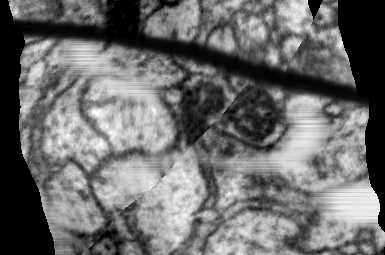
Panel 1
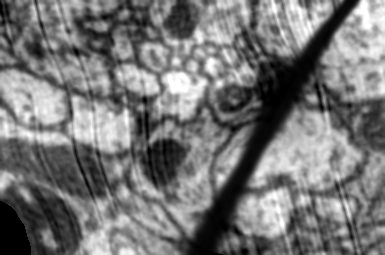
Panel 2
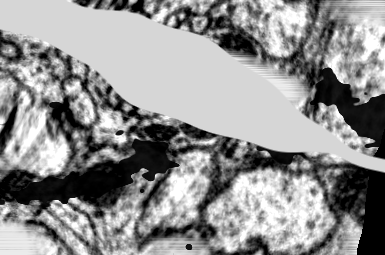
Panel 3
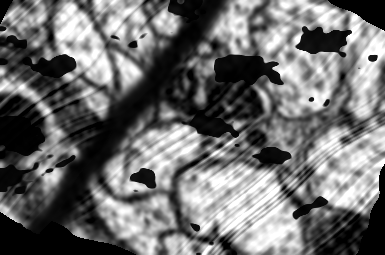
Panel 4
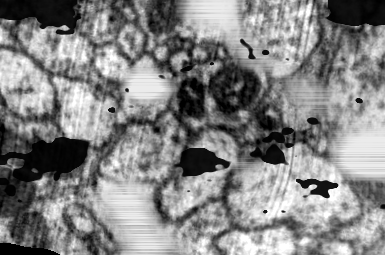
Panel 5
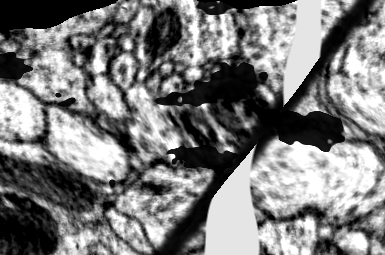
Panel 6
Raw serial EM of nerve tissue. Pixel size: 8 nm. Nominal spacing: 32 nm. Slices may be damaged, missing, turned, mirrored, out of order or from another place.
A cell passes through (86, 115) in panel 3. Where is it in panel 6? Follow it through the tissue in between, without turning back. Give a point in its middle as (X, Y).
(102, 93)

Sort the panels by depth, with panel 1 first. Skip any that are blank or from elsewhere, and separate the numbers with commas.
1, 4, 5, 6, 2, 3

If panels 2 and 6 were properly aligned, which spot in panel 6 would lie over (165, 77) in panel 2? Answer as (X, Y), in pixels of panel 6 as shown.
(130, 96)

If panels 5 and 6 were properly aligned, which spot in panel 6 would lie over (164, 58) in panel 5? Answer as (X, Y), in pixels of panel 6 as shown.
(156, 84)

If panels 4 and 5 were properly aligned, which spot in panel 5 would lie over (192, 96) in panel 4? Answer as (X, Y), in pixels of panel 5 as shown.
(202, 103)

